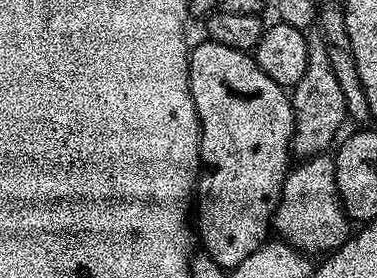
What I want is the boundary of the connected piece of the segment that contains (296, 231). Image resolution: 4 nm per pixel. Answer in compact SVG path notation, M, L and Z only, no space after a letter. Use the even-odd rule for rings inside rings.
M320 155L300 160L298 164L288 172L283 184L279 205L275 209L273 229L288 245L300 249L302 253L326 255L342 247L353 233L353 222L339 199L335 158Z

